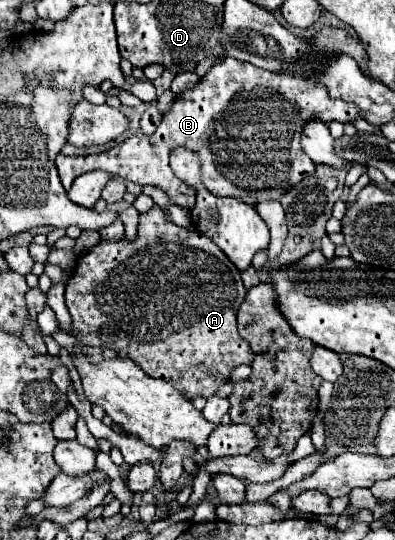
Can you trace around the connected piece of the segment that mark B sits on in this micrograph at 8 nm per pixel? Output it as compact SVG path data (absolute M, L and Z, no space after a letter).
M330 26L316 30L316 34L306 42L312 48L310 56L304 56L296 60L294 66L278 72L268 72L250 62L238 62L234 58L216 62L194 88L184 90L180 98L174 98L172 108L164 114L158 130L152 136L146 136L142 130L138 130L128 140L100 154L58 154L56 168L64 188L70 190L74 178L84 172L106 170L140 186L158 186L174 204L192 210L194 190L184 186L184 182L180 182L168 166L170 150L174 146L184 146L198 152L202 162L202 180L214 196L246 198L242 202L250 206L256 206L264 200L280 200L294 184L302 182L316 170L314 162L310 162L300 148L302 128L306 122L322 120L324 124L352 124L362 118L362 112L356 104L330 98L328 88L322 86L322 66L340 54L354 58L360 70L366 74L366 50L362 42L350 36L346 30Z

